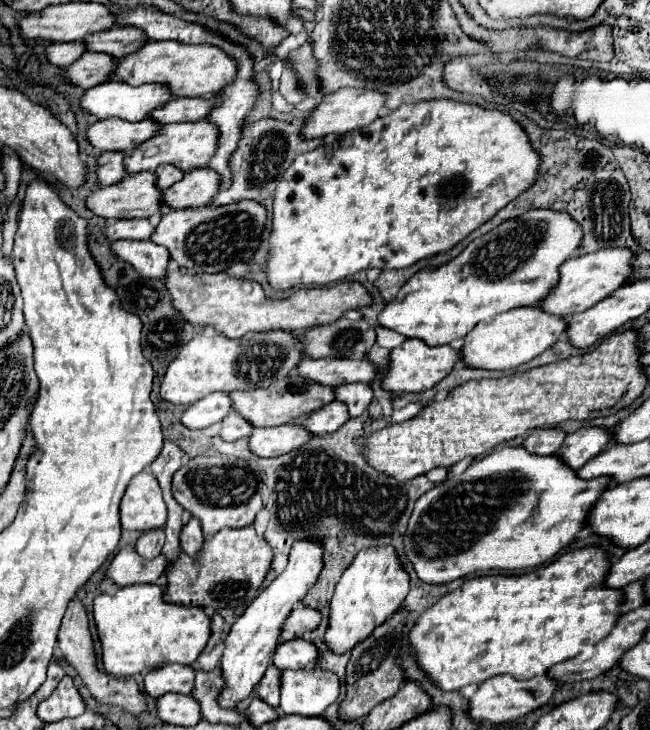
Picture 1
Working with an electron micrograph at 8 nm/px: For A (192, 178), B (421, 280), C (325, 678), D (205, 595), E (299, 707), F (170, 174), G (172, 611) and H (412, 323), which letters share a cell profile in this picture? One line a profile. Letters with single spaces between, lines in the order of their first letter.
A
B H
C E
D
F
G

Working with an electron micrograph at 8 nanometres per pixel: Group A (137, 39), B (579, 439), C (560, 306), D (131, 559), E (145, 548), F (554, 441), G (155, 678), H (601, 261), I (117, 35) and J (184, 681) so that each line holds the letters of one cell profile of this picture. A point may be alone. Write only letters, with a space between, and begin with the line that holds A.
A I
B
C H
D
E
F
G J

